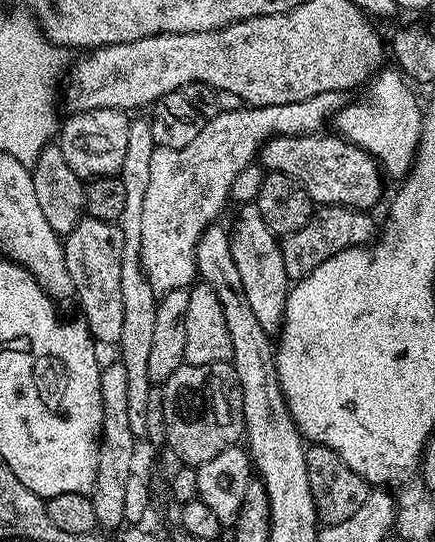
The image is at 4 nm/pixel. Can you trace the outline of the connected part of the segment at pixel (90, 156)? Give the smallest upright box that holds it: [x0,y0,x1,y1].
[60,108,131,178]

